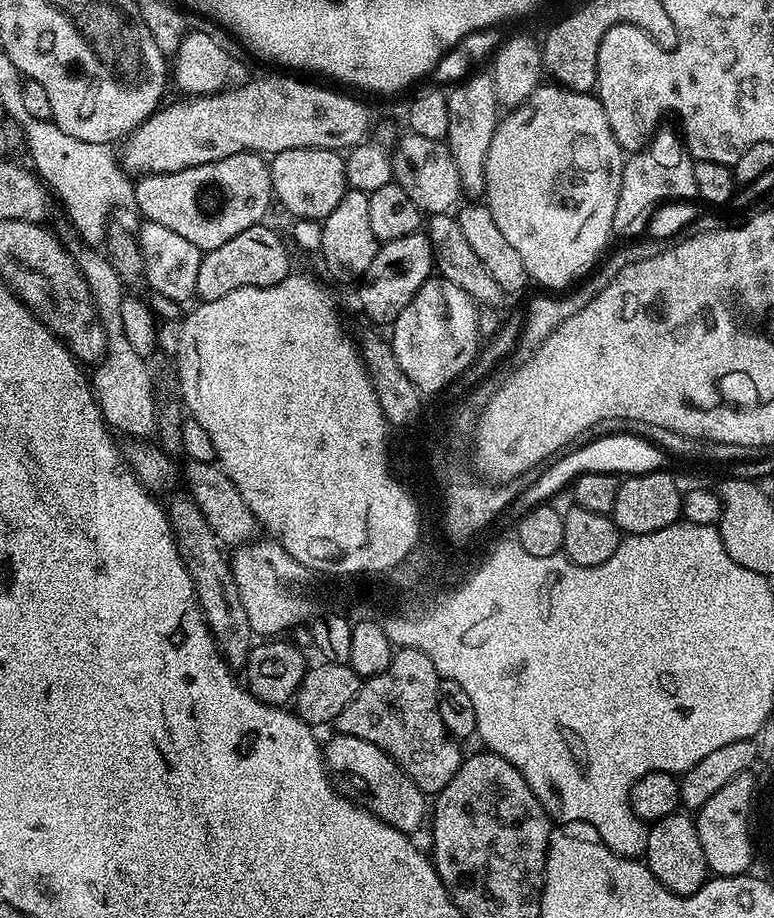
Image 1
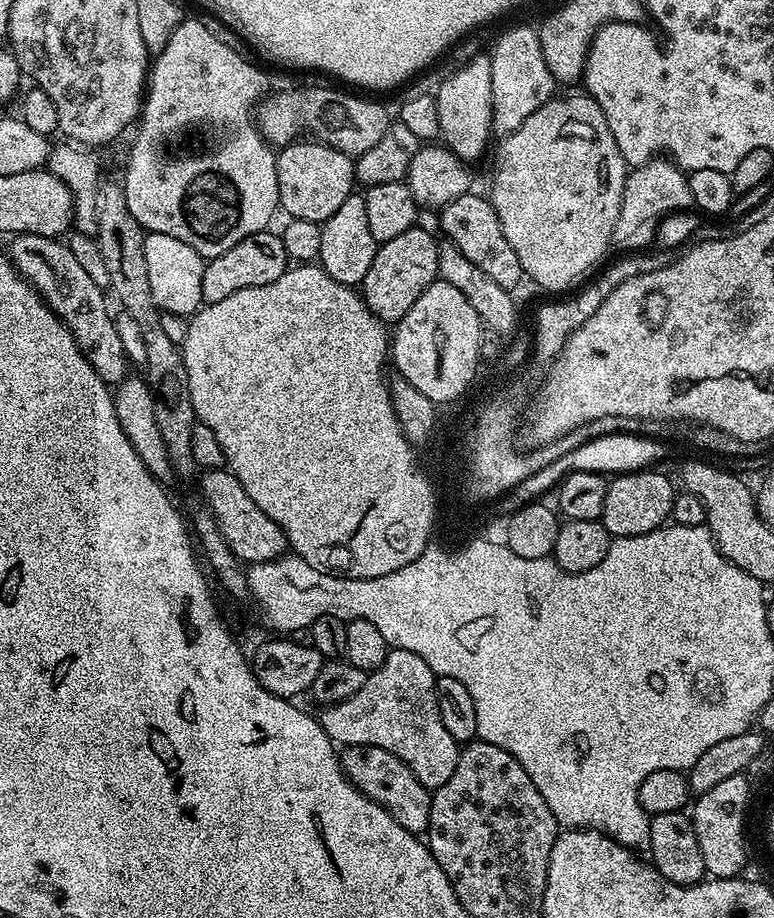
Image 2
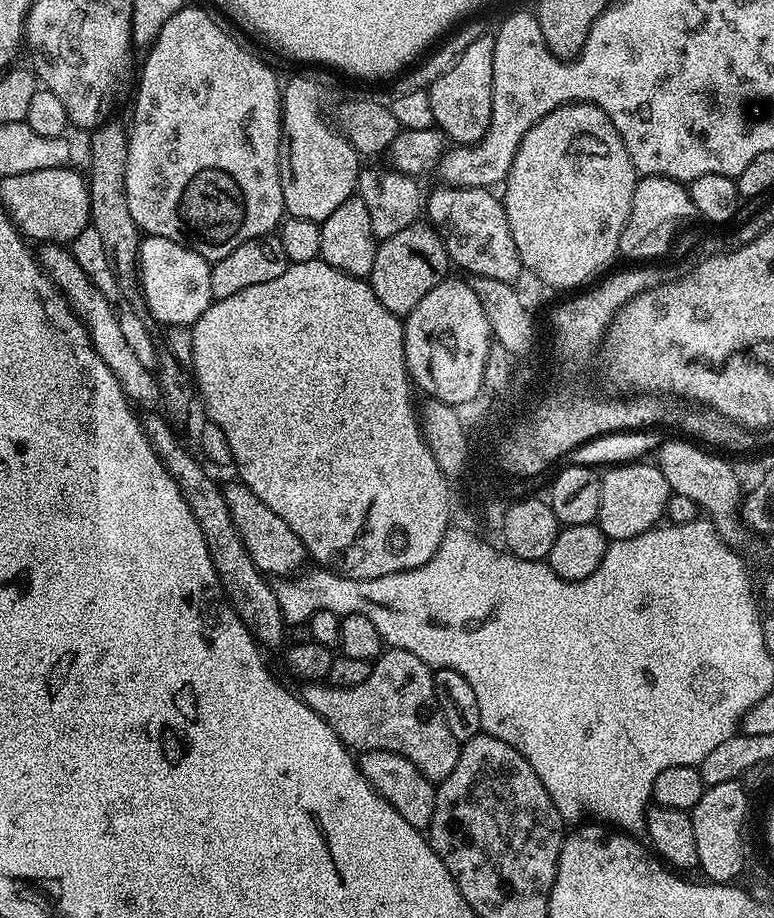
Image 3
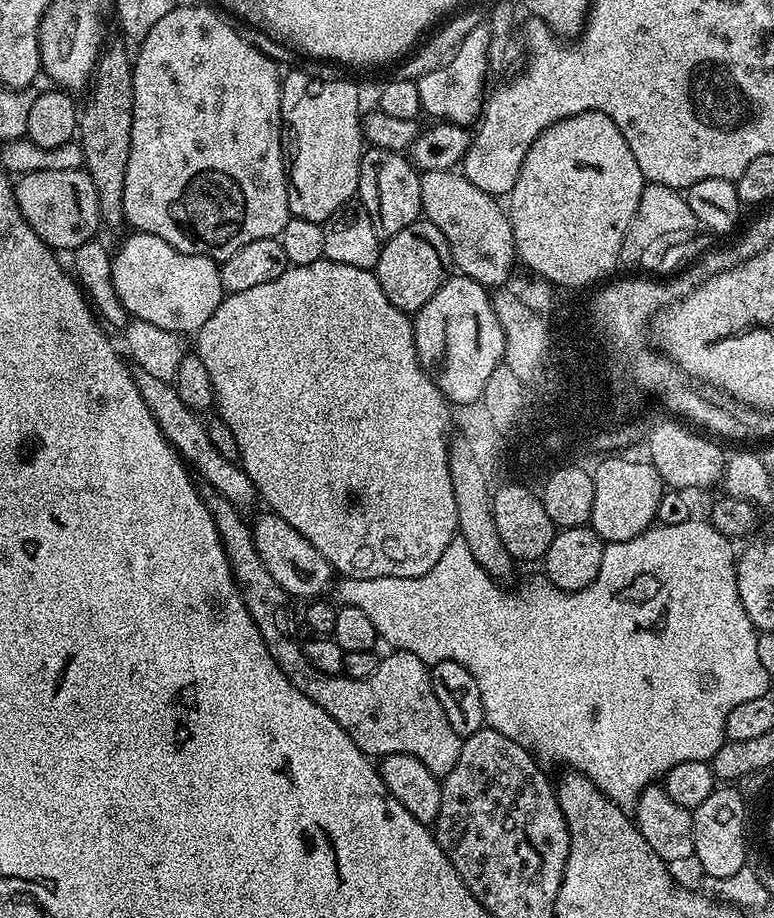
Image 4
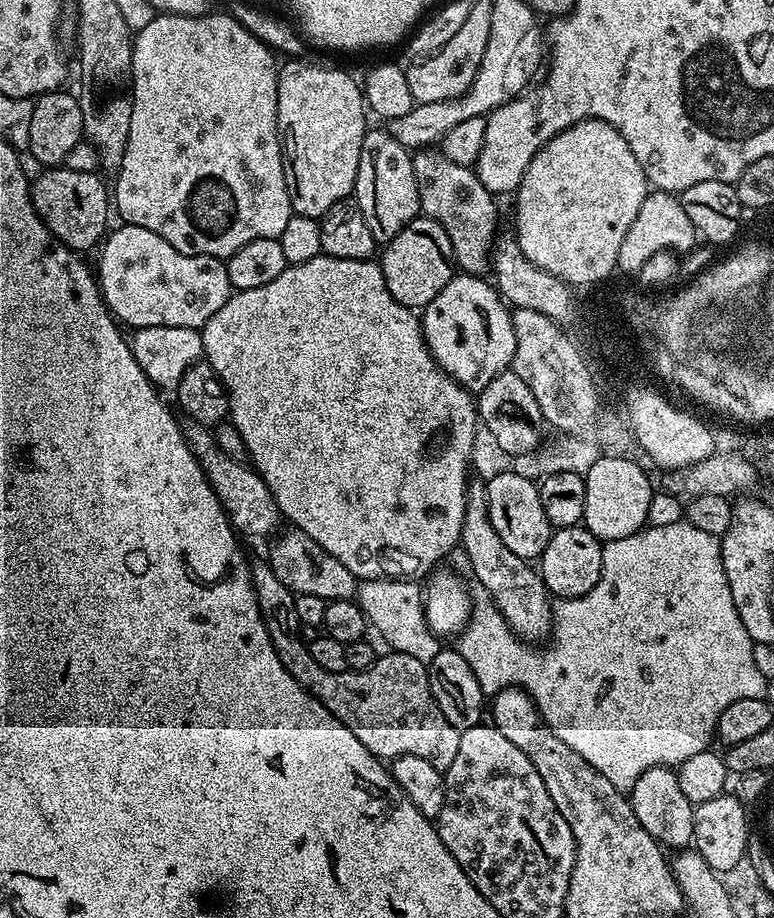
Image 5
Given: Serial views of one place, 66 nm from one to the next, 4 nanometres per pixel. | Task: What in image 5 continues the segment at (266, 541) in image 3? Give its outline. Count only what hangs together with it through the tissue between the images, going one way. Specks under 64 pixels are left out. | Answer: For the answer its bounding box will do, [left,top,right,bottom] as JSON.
[270,531,357,601]

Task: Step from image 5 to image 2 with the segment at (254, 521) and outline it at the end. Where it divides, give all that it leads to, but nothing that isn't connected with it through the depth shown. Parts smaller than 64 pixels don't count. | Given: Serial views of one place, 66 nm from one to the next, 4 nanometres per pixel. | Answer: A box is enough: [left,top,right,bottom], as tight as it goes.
[6,232,130,386]

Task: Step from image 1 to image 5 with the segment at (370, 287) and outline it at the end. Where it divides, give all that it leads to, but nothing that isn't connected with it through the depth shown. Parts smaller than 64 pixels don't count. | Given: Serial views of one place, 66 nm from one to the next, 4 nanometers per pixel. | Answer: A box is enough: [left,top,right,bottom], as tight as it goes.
[378,218,454,310]

